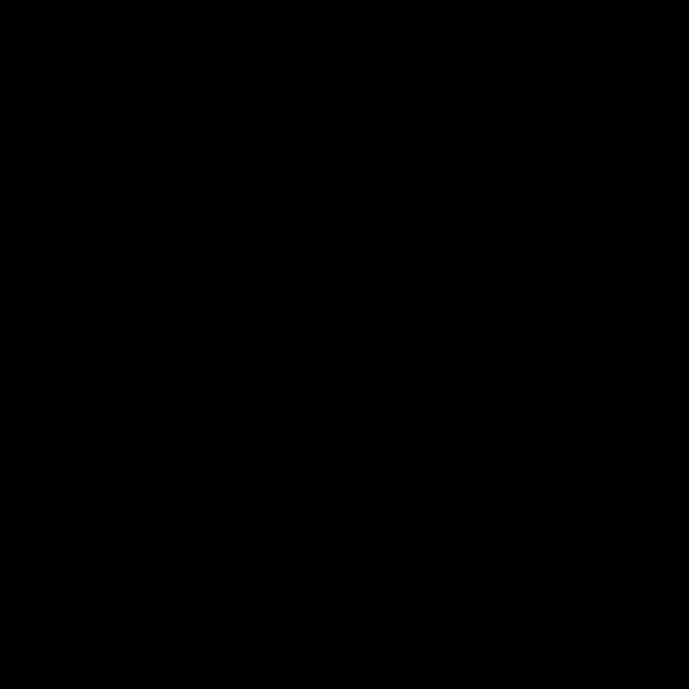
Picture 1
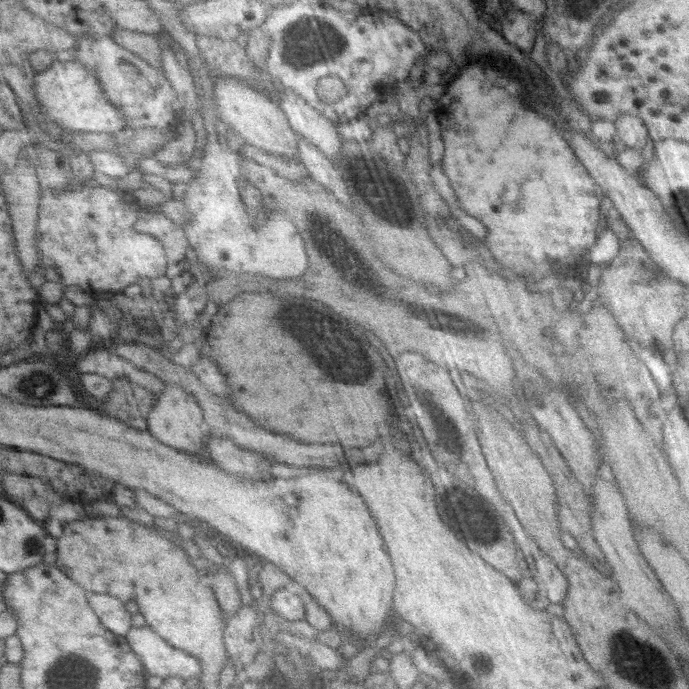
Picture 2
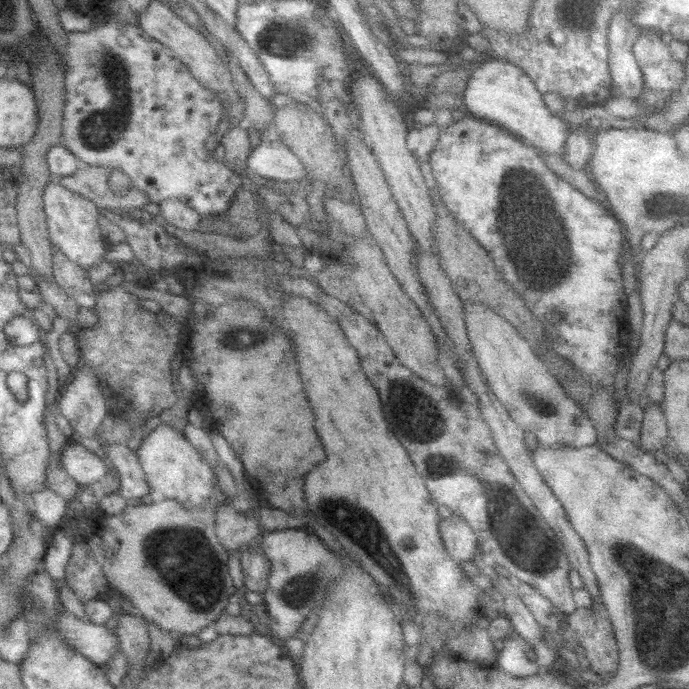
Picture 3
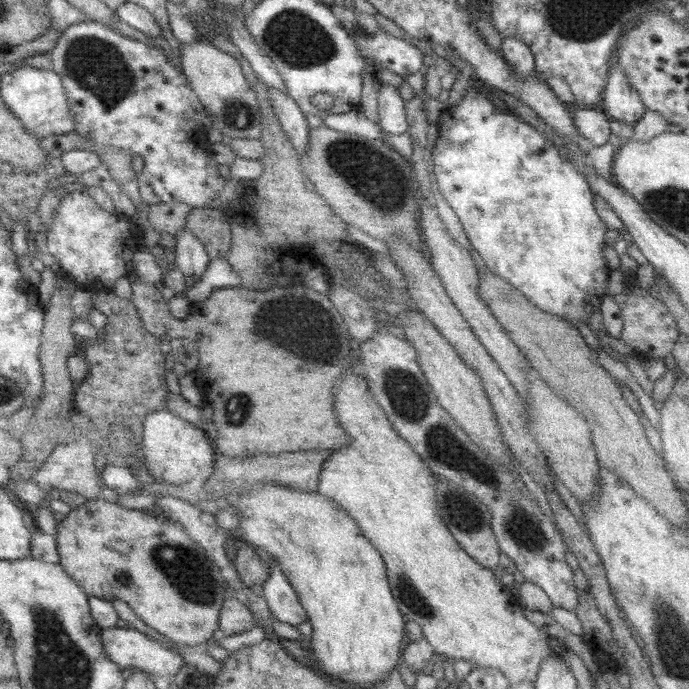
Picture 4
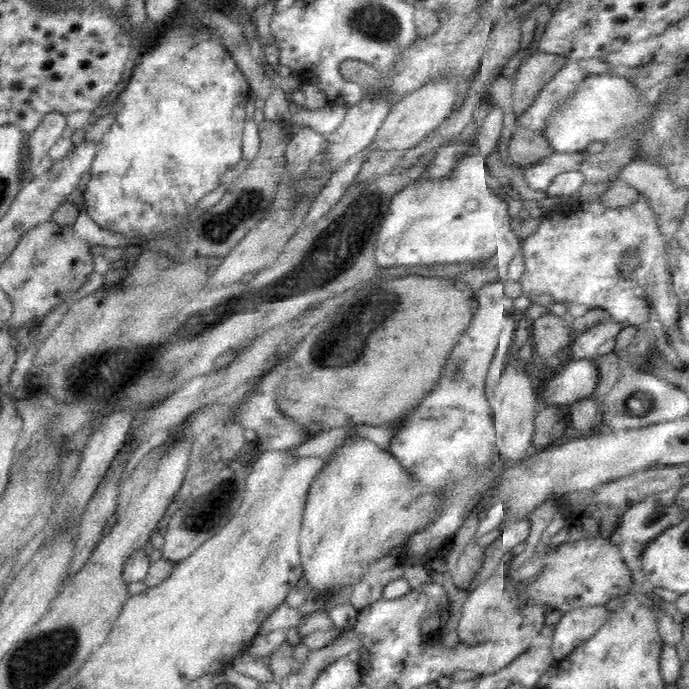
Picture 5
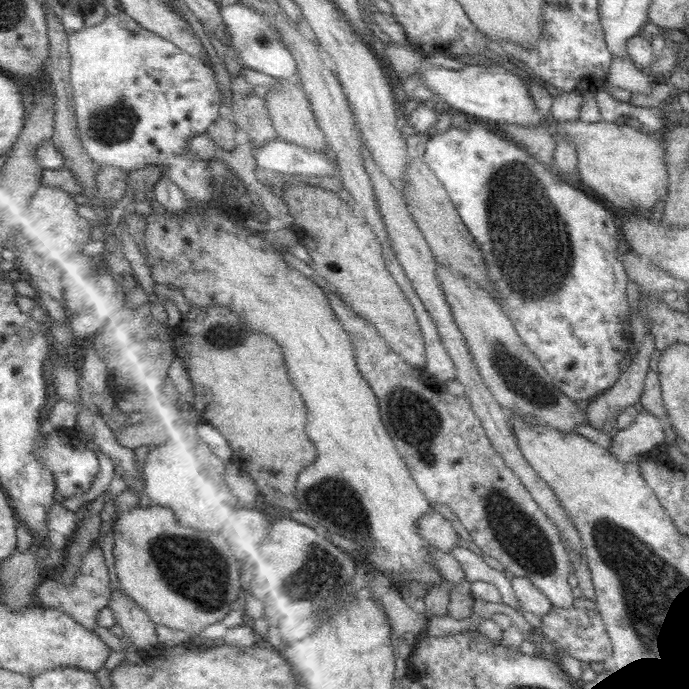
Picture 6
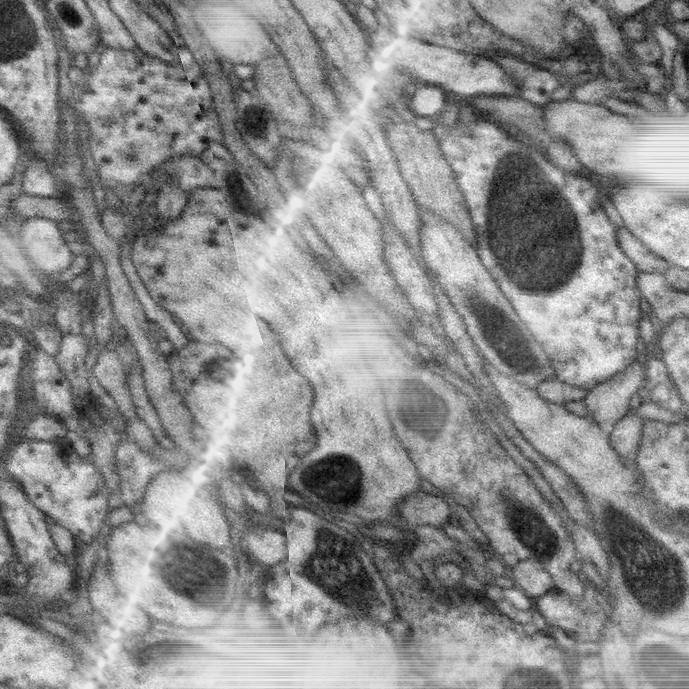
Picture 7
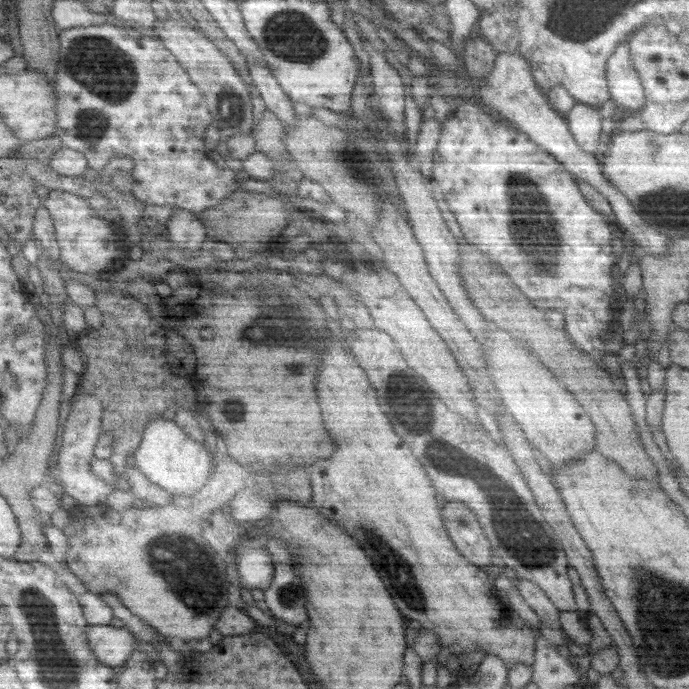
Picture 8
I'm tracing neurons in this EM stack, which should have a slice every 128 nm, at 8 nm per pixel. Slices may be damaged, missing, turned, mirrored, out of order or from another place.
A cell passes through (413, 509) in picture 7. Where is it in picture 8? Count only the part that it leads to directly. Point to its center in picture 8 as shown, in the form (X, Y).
(459, 520)

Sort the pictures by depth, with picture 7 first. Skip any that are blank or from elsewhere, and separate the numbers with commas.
7, 6, 3, 8, 4, 2, 5

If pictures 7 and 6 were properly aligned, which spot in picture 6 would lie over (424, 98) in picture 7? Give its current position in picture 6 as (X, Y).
(419, 114)

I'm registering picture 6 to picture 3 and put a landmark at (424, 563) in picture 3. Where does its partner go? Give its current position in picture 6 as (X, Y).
(420, 557)

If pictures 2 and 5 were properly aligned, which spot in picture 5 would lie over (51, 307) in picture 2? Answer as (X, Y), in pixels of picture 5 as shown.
(637, 324)

